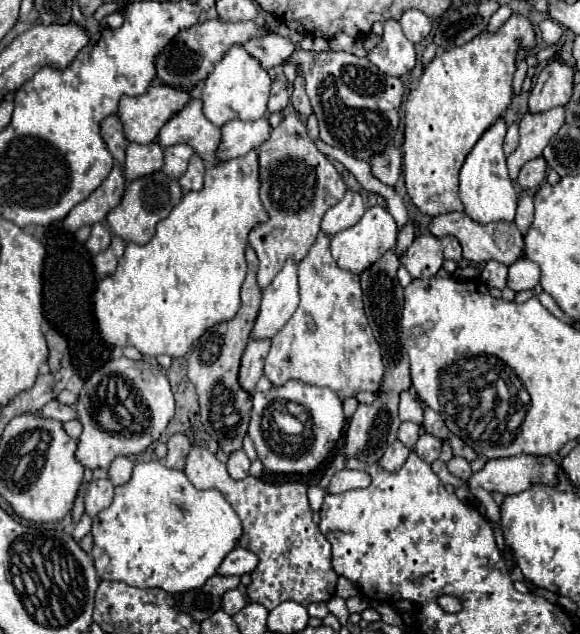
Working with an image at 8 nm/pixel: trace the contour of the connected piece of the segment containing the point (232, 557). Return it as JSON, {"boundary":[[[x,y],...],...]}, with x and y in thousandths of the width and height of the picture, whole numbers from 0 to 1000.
{"boundary":[[[403,863],[390,879],[386,885],[379,888],[379,897],[376,897],[376,907],[424,907],[424,904],[434,904],[445,891],[445,879],[428,869],[428,866],[417,866],[417,863]]]}

